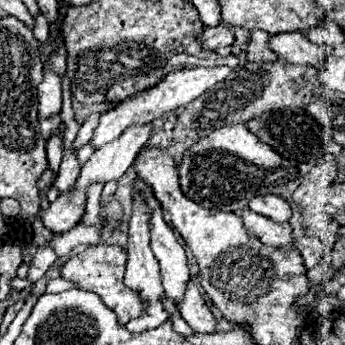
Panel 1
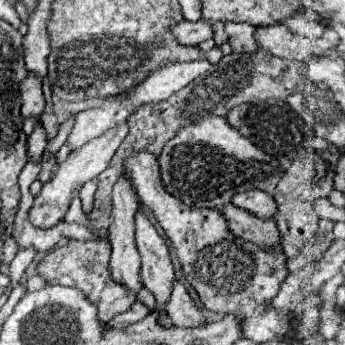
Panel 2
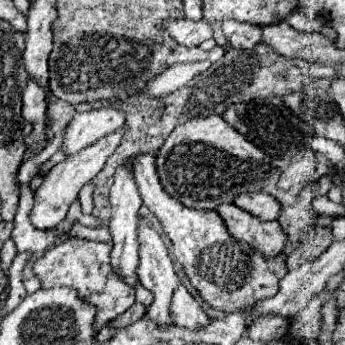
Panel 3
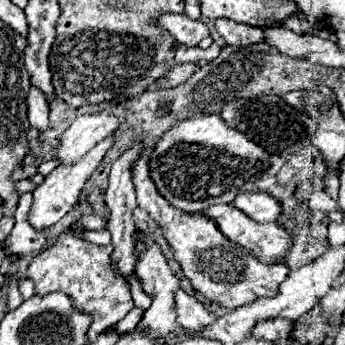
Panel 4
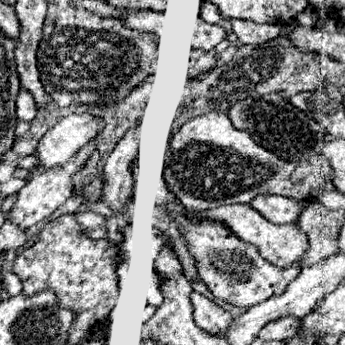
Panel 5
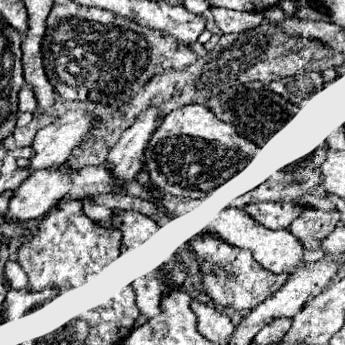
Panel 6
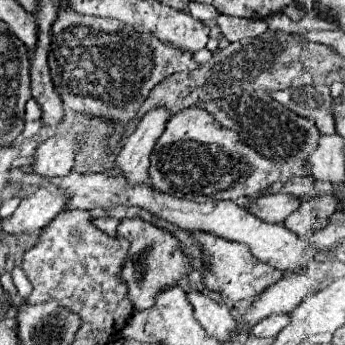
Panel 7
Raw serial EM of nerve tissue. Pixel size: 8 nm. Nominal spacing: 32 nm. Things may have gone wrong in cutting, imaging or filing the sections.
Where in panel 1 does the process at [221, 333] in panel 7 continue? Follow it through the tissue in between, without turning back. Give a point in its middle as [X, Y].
[193, 311]

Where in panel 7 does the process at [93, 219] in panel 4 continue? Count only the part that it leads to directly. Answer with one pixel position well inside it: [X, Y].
[109, 225]

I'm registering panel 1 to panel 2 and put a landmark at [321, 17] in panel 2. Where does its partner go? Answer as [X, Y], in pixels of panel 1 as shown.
[340, 23]

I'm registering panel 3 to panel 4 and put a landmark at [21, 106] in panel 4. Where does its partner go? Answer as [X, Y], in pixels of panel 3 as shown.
[17, 103]

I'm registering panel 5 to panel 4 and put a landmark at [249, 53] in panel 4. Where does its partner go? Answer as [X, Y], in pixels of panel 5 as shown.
[264, 54]

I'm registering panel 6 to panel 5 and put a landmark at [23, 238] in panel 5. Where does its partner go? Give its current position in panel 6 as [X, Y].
[30, 230]

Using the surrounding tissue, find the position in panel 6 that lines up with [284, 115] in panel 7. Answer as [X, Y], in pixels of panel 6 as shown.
[276, 103]

